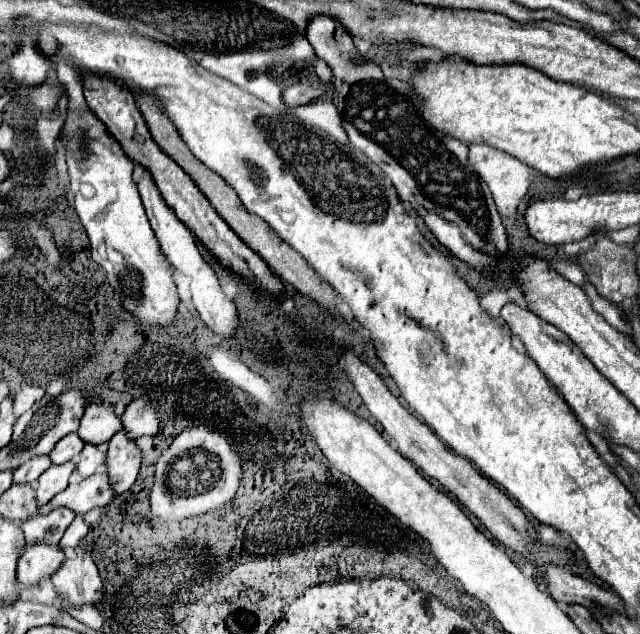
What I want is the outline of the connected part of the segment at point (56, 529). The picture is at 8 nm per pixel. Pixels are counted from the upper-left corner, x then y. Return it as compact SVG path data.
M60 507L48 515L40 515L36 519L32 517L28 521L24 521L22 531L26 535L26 543L32 545L34 541L38 541L38 543L46 543L46 545L58 545L74 517L76 515L72 511L66 511L66 507Z

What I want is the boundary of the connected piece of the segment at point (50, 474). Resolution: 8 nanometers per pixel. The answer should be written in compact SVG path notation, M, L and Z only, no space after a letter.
M64 463L64 465L52 465L38 481L36 481L36 499L38 503L46 505L56 493L64 491L68 487L68 477L74 471L74 463Z

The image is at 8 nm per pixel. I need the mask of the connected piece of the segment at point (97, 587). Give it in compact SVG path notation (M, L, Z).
M82 545L76 547L76 559L66 559L60 571L52 575L52 583L56 597L66 599L70 607L98 605L102 601L102 579Z

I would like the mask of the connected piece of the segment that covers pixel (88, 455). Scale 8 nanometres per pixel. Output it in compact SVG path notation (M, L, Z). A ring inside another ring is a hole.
M84 445L82 453L80 453L80 463L78 463L78 473L82 479L94 475L102 465L104 465L104 453L100 451L98 445Z

